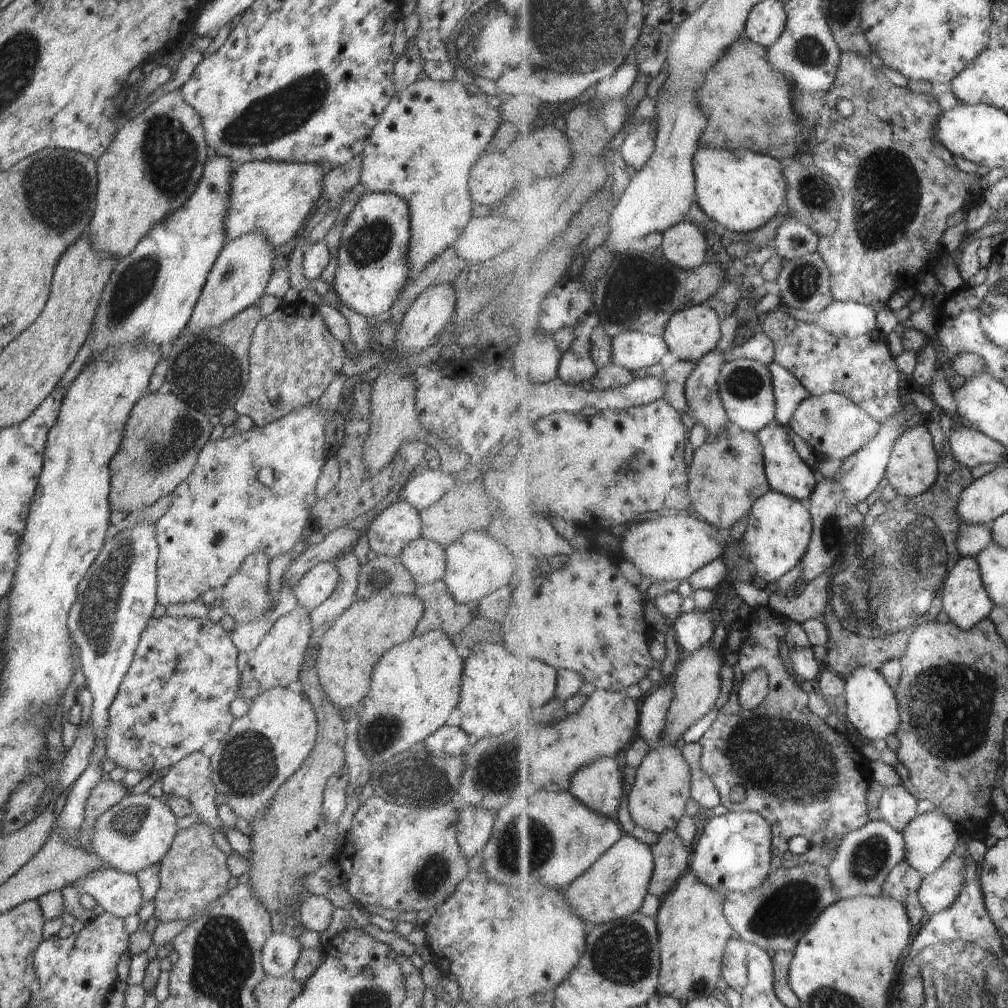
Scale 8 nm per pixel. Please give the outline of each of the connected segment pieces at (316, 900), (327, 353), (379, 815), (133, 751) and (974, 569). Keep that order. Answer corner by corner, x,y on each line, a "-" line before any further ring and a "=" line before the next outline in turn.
311,894
299,908
300,922
306,929
320,934
330,926
334,909
326,896
=
303,300
291,305
283,304
268,316
263,316
254,328
249,348
249,374
246,388
239,396
233,409
239,414
252,418
256,426
266,426
290,412
316,403
324,390
342,371
345,349
328,330
316,306
=
372,795
356,811
349,831
342,838
343,845
336,855
341,871
341,884
349,886
351,895
361,905
384,906
399,913
434,911
449,895
456,892
460,881
469,873
468,860
462,856
455,831
460,812
452,804
411,807
386,802
=
207,616
150,618
142,631
130,668
109,708
105,758
112,760
116,767
122,766
126,772
160,771
174,766
189,754
201,751
202,746
212,740
221,741
230,732
235,719
230,702
237,697
241,679
236,667
238,653
229,633
=
962,557
954,570
949,572
949,576
943,593
945,612
949,615
951,622
958,624
965,631
970,631
983,620
990,619
997,604
989,588
986,588
979,560
974,557

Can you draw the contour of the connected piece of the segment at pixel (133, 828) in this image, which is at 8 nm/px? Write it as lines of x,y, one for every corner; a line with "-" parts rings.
148,793
126,795
92,823
94,830
86,848
100,856
100,860
106,862
110,869
132,875
158,864
167,855
179,831
174,812
166,806
163,799
152,797

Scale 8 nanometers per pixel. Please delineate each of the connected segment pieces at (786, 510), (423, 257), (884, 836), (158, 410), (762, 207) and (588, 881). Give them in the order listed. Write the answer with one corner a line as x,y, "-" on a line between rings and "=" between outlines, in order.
774,489
757,500
748,522
744,546
754,573
767,583
776,582
794,570
805,559
813,542
815,524
810,503
=
424,78
424,80
417,79
416,82
410,84
402,90
397,90
397,93
390,99
390,102
384,108
384,112
378,124
375,124
370,136
366,139
364,150
362,153
362,166
360,169
360,184
364,186
368,193
392,193
403,198
408,204
410,209
410,244
408,248
408,280
404,284
401,292
404,292
408,287
408,284
414,282
416,274
420,274
436,256
440,256
444,250
448,250
451,246
454,246
454,242
458,240
460,232
466,228
468,222
472,218
472,208
474,202
471,199
468,181
472,175
474,164
478,162
478,158
482,156
489,149
489,142
492,137
496,134
498,127
503,123
500,116
499,108
502,106
502,96
494,97
485,94
481,91
478,94
470,94
464,87
464,84
460,81
452,79
451,81
435,81
431,78
=
881,817
872,818
870,824
860,830
850,832
844,837
836,852
832,866
829,866
830,876
842,892
842,898
856,898
860,894
866,896
882,896
889,876
903,860
907,859
908,844
906,835
898,832
888,821
=
172,392
144,393
140,400
136,401
130,418
126,422
126,428
122,432
122,444
118,452
110,460
110,506
116,512
131,513
134,510
157,503
161,498
172,495
173,492
190,476
196,466
196,461
202,448
210,441
213,427
210,420
200,410
192,408
186,402
182,402
=
702,148
698,149
696,158
695,158
695,169
697,172
697,192
698,198
697,201
700,204
701,208
707,213
711,220
716,221
721,228
728,228
736,232
752,232
758,230
760,227
765,226
778,216
780,212
783,212
783,205
788,200
790,182
785,176
785,169
783,168
783,161
777,158
772,158
772,156
762,156
762,154
756,154
752,150
714,150
714,148
=
625,834
584,876
580,876
570,885
568,900
586,920
588,934
595,926
626,919
640,912
646,902
646,896
650,893
657,871
656,862
652,846
631,834

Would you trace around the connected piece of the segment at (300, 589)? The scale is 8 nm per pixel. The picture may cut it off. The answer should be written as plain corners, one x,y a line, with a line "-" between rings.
334,561
320,562
313,566
293,588
297,604
304,610
314,610
323,600
326,600
340,580
340,573

